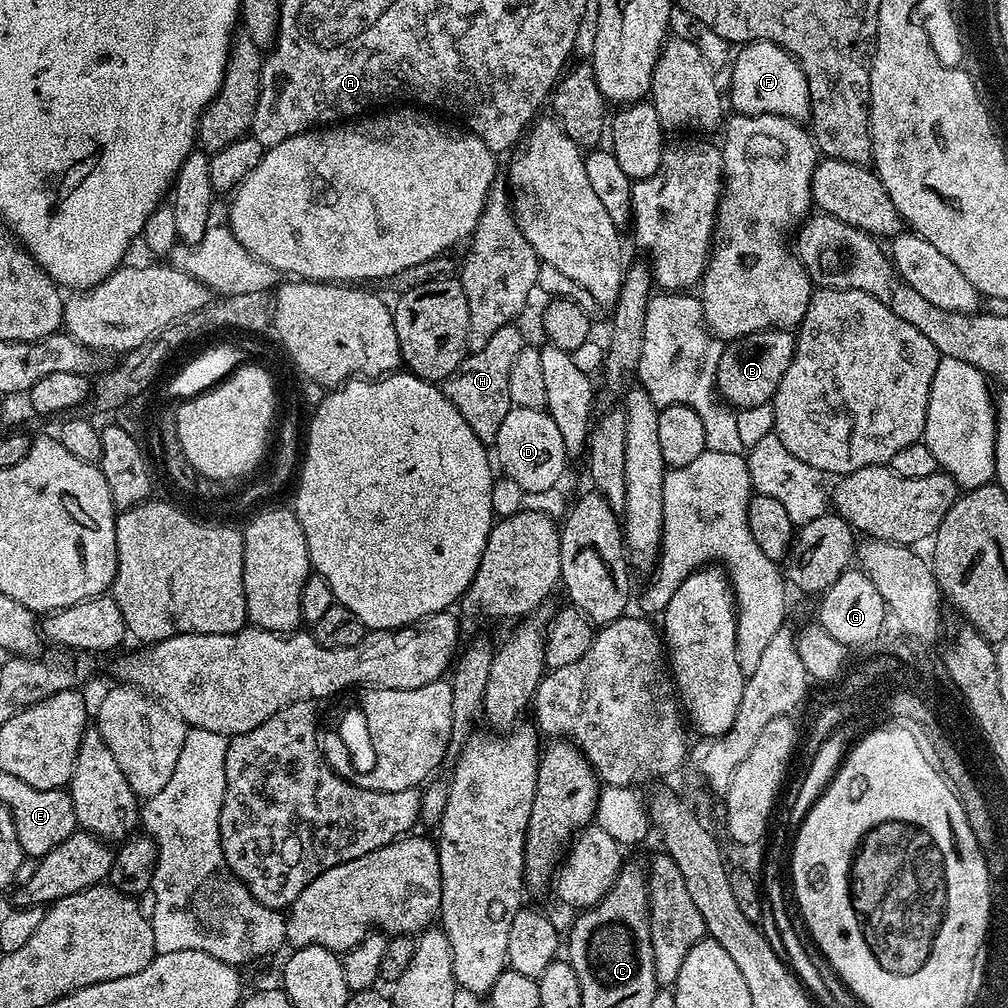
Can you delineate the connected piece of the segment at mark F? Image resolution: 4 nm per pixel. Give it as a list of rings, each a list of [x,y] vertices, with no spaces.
[[[753,40],[741,47],[732,64],[732,109],[741,116],[761,116],[769,112],[775,116],[789,116],[804,122],[809,119],[810,90],[802,66],[782,46],[769,40]]]

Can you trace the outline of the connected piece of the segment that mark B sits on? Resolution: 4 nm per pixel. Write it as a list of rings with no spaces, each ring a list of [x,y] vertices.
[[[768,328],[725,343],[716,375],[719,399],[736,410],[769,403],[778,390],[778,382],[782,382],[782,374],[786,374],[786,366],[790,366],[795,349],[796,332],[787,328]]]

